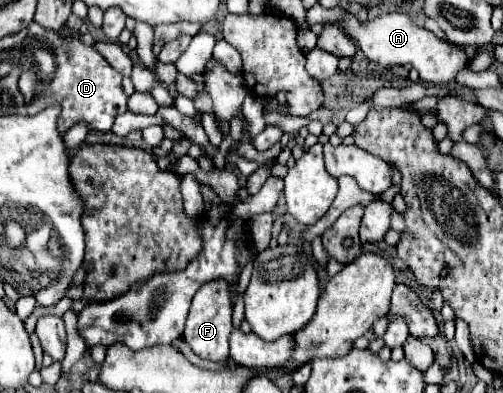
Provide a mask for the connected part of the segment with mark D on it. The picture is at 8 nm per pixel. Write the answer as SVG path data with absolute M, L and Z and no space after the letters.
M38 23L26 27L26 33L44 49L50 49L56 61L56 75L48 83L52 85L50 103L62 105L62 115L58 119L58 131L66 133L72 125L84 121L96 131L110 131L114 119L126 111L126 95L122 91L122 75L94 49L84 45L78 37L60 37L52 31L42 29Z

